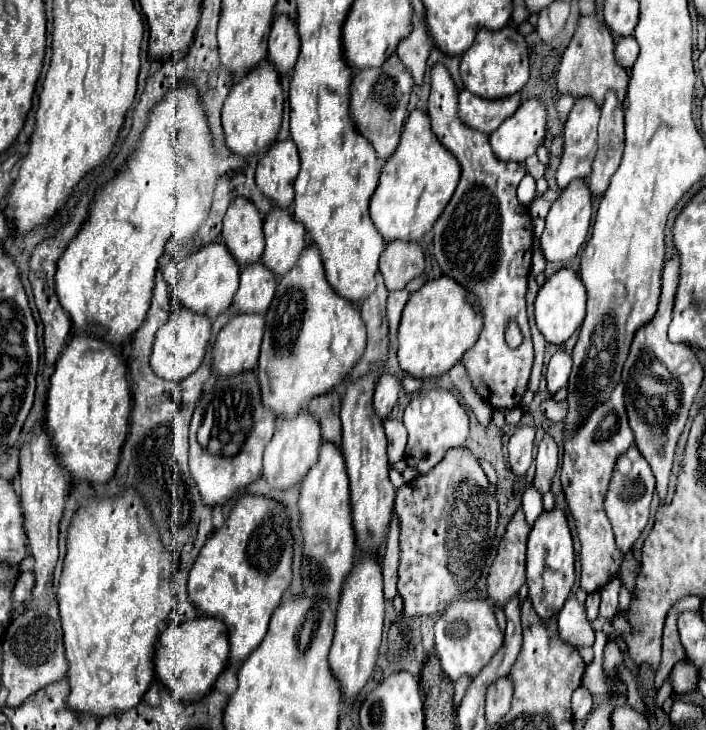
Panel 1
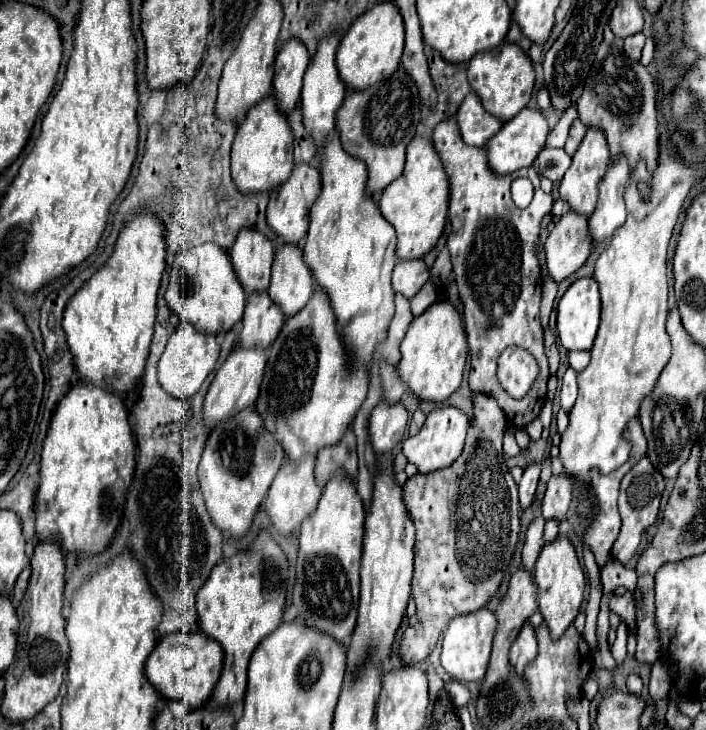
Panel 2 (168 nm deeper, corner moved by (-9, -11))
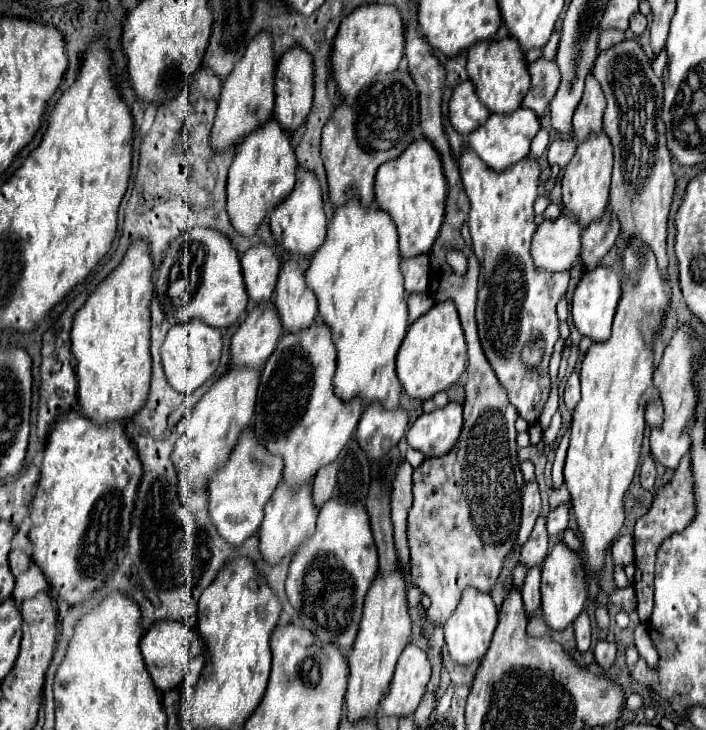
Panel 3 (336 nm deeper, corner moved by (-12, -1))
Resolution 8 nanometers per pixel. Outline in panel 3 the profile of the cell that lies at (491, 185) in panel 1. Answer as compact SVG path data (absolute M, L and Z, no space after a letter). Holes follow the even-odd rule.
M470 147L460 155L460 175L466 195L470 199L470 231L476 235L476 249L484 249L480 259L480 289L478 289L478 331L484 353L508 391L510 401L516 405L522 419L536 423L550 397L548 365L554 353L554 345L560 339L556 305L566 297L570 273L542 273L534 267L530 257L530 241L536 231L534 201L540 187L540 167L534 159L526 157L512 169L496 173L488 169ZM532 339L544 341L542 359L534 369L522 365L522 351Z

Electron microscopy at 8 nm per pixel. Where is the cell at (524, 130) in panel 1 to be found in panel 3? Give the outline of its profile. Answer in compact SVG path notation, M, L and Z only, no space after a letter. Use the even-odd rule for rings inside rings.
M520 107L512 115L492 113L484 125L480 125L478 129L472 131L472 135L468 135L468 147L488 165L488 169L500 173L530 153L530 141L538 133L538 129L540 119L532 109Z

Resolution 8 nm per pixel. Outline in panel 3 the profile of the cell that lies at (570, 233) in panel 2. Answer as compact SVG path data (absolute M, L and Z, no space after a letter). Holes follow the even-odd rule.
M572 215L544 219L532 237L532 259L540 271L564 271L580 257L582 227Z

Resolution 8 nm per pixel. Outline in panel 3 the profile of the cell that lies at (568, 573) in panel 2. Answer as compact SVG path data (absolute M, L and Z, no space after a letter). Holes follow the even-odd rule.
M556 543L548 557L542 561L542 619L550 629L562 631L572 625L586 603L586 579L580 567L578 553L570 551L564 543Z

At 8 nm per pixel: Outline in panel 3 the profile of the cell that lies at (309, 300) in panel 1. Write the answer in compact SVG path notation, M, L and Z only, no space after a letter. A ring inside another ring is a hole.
M314 321L312 329L302 333L284 333L268 359L264 373L260 375L258 399L256 399L256 437L272 455L280 455L284 459L284 481L292 487L292 491L314 481L318 469L330 465L344 445L354 437L356 425L362 415L362 401L342 401L332 391L332 377L336 369L336 349L332 345L332 335L328 327L320 321Z

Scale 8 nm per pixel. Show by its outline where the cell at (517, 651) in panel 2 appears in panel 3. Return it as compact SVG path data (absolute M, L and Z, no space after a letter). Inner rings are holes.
M540 565L528 567L526 579L522 585L522 597L524 597L524 607L528 617L536 607L540 607Z

